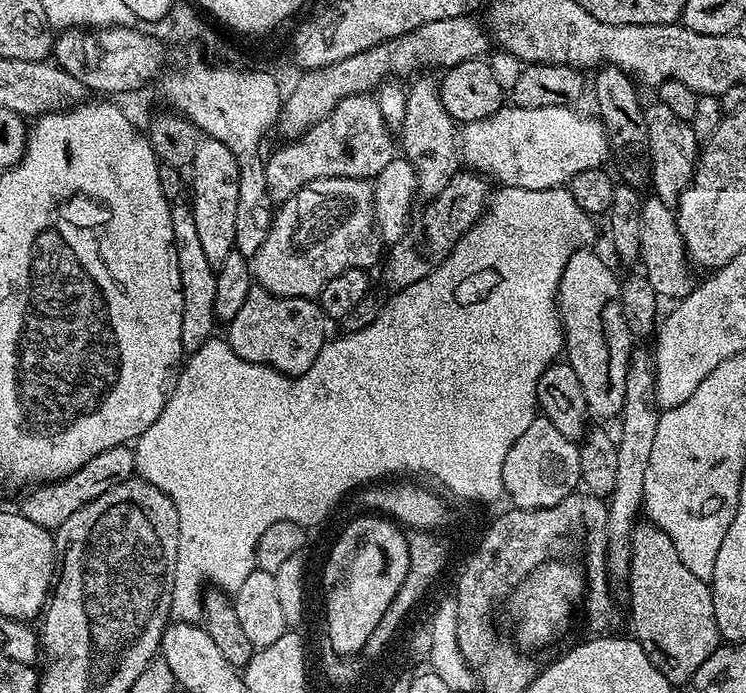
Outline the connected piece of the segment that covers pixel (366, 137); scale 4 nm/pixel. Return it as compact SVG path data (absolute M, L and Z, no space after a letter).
M372 94L342 98L330 115L321 118L317 124L311 124L301 136L289 139L286 143L288 144L278 149L269 160L263 161L264 191L276 206L286 203L290 197L298 194L302 186L310 182L318 182L322 178L354 178L371 181L384 167L390 166L390 162L394 159L393 133L382 114L379 99Z

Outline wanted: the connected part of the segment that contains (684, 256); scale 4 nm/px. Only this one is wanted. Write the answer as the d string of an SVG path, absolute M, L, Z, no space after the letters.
M655 198L645 199L640 206L639 263L644 264L643 275L648 277L650 286L656 291L657 297L664 299L665 296L666 299L672 300L671 302L679 302L692 293L693 269L690 267L688 251L684 249L682 234L676 225L675 211Z

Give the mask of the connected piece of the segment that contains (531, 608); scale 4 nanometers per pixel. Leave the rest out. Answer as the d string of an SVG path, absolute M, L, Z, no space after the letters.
M549 562L537 568L515 589L515 597L524 603L524 617L516 624L516 636L521 649L544 648L556 640L556 635L568 624L568 615L585 599L586 581L583 571L568 562Z

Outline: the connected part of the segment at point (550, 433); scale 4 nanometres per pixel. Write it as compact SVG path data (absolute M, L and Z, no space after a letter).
M543 414L537 415L535 420L526 426L526 434L510 446L510 454L506 454L506 462L502 466L502 482L507 499L512 499L511 503L518 508L549 508L558 506L562 498L575 493L581 487L580 483L580 450L577 441L566 438L566 434L561 434L554 427L554 422L550 422Z

